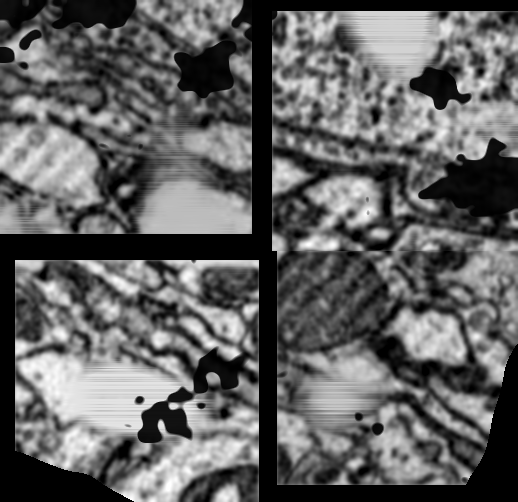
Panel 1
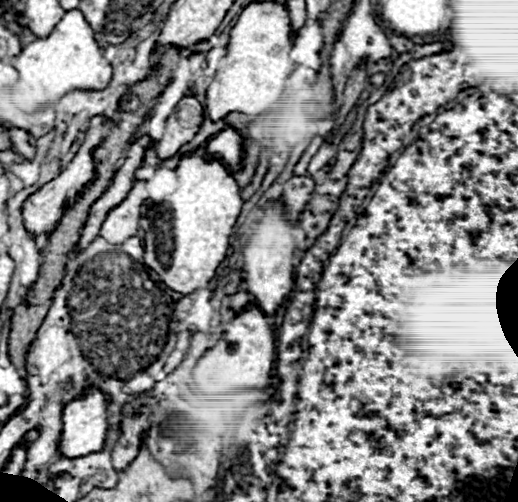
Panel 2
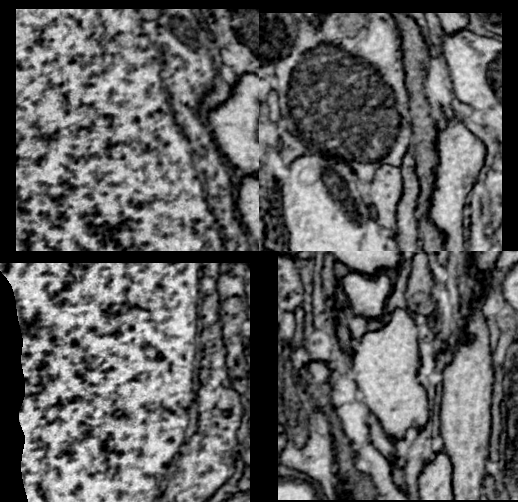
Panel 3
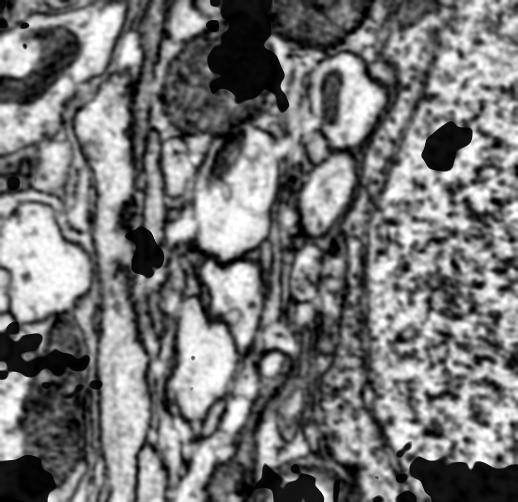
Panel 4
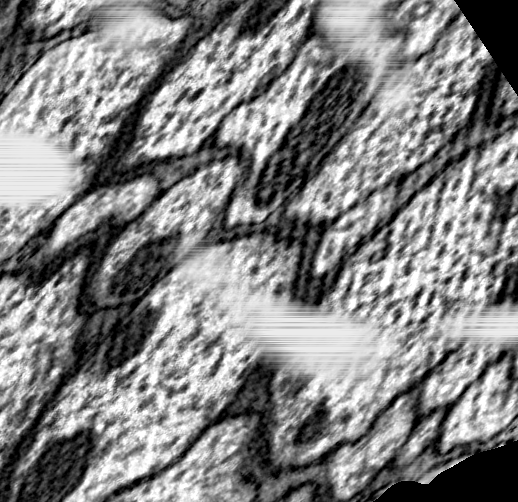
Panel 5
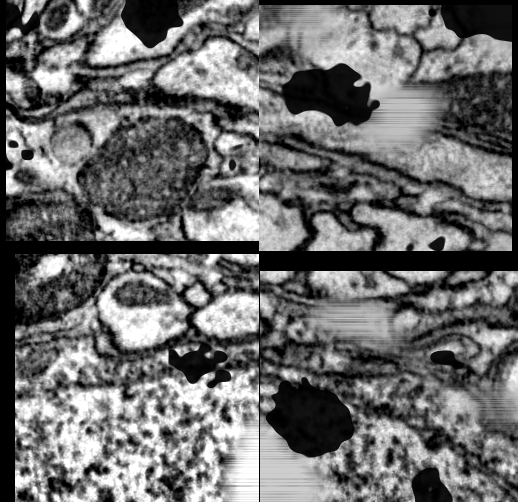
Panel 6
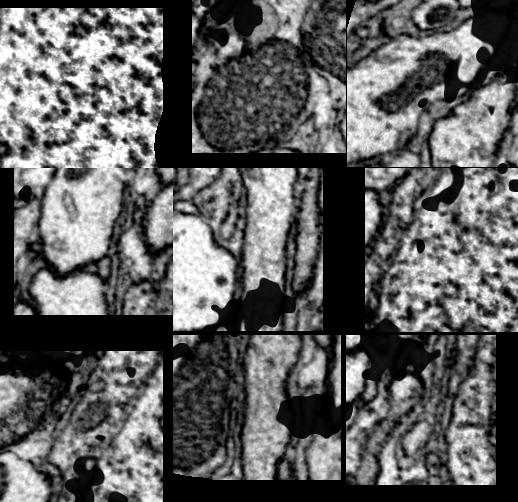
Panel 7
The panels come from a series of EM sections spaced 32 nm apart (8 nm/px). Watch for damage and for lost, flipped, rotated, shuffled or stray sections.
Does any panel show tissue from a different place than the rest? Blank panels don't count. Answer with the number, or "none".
5

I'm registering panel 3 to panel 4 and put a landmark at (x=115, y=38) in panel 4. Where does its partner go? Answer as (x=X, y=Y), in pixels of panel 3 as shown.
(x=448, y=66)

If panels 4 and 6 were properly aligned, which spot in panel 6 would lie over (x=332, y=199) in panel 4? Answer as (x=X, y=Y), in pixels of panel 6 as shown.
(x=246, y=321)

